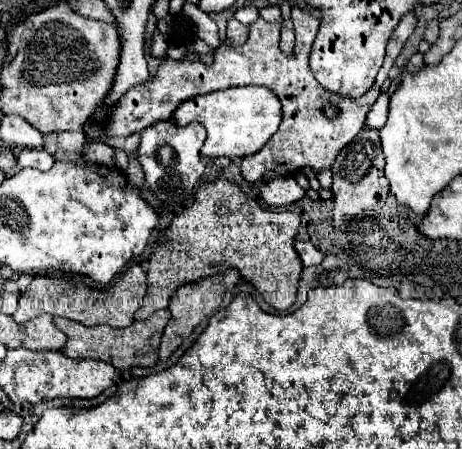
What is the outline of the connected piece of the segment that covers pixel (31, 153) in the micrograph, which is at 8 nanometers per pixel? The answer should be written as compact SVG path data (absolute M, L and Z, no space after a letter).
M23 148L17 154L17 162L19 162L19 168L37 168L37 170L45 172L55 164L55 158L43 148L35 148L35 150Z

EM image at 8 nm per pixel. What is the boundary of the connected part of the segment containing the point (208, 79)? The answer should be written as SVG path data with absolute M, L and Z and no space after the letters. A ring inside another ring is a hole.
M293 8L291 18L295 18L295 54L293 56L283 54L279 48L279 22L265 22L263 18L257 18L255 24L251 24L247 42L239 48L231 48L225 42L221 42L211 66L205 66L201 62L189 62L189 60L187 62L175 62L171 58L163 60L157 76L153 76L151 82L147 82L147 86L135 86L135 88L127 90L109 108L111 112L103 118L103 124L93 124L93 126L87 124L85 138L103 138L103 136L127 138L133 132L141 132L147 126L151 126L163 118L169 118L175 112L175 108L181 102L189 100L191 96L209 94L209 92L225 90L231 86L259 84L259 86L267 86L267 88L275 90L275 94L279 96L279 100L283 104L283 122L277 132L271 136L267 146L263 146L261 152L243 158L243 162L241 162L243 178L251 184L265 184L277 176L293 176L297 170L301 170L305 166L311 166L315 172L319 172L321 168L331 168L339 150L343 146L347 146L363 130L367 112L371 110L371 106L375 104L375 100L381 92L381 84L387 80L387 74L393 68L395 58L399 56L405 40L415 30L417 16L415 16L415 12L411 12L401 18L401 22L397 24L397 28L393 30L393 34L387 42L387 56L385 56L385 62L383 62L379 74L377 74L373 88L359 98L331 94L315 80L315 76L309 68L309 50L311 50L315 34L317 34L319 20L299 8ZM325 102L335 102L341 108L341 116L329 120L323 114Z

